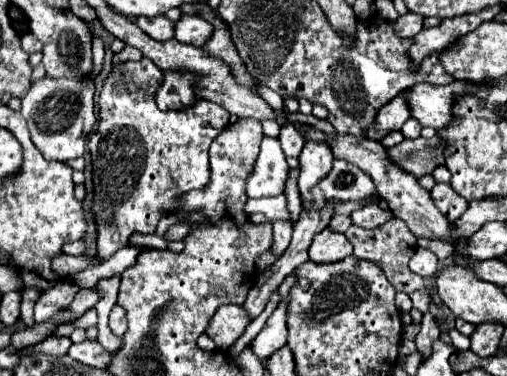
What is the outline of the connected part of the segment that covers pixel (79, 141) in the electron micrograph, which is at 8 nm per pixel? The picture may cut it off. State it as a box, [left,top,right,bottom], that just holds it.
[21,38,105,162]

